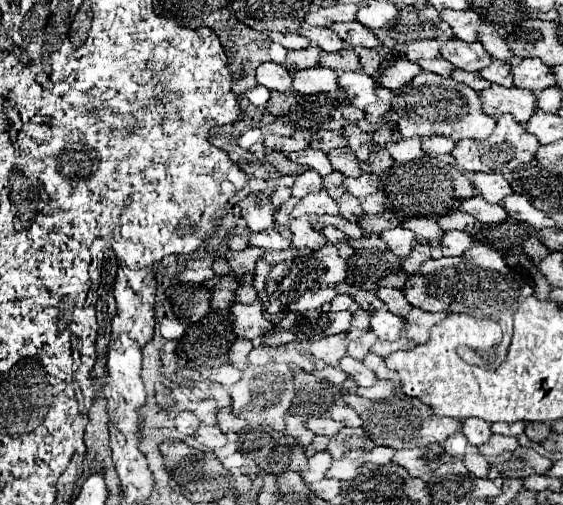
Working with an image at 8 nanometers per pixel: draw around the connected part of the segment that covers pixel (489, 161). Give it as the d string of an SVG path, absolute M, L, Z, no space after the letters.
M502 114L498 118L498 126L492 136L486 140L460 140L452 152L458 166L468 172L502 172L508 178L514 178L522 172L524 166L532 166L536 158L536 150L540 148L540 142L534 134L530 134L522 124L514 122L510 114Z

